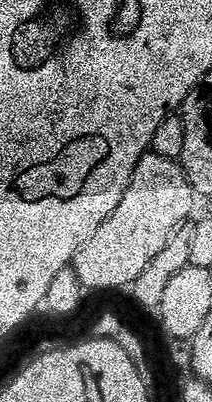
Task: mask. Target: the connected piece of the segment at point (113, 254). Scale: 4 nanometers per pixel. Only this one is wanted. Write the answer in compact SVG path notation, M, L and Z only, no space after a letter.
M152 151L146 152L140 163L136 163L136 171L124 191L124 199L120 199L120 207L100 223L96 235L92 235L92 239L88 239L74 256L72 268L83 290L125 290L133 285L136 279L140 279L144 267L164 251L174 232L191 220L194 201L194 188L188 183L181 164Z

